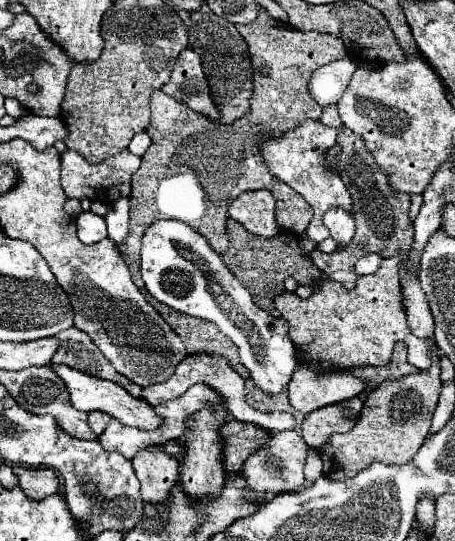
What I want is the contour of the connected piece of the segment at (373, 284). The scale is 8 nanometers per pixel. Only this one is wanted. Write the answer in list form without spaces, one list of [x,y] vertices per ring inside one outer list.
[[[387,258],[381,260],[379,268],[375,274],[369,276],[359,276],[355,288],[347,290],[335,280],[329,278],[319,278],[315,280],[315,292],[309,298],[299,298],[297,294],[283,292],[281,296],[275,298],[275,308],[279,310],[281,318],[287,320],[289,326],[289,338],[295,344],[295,348],[301,352],[301,364],[309,366],[313,372],[325,372],[325,370],[351,370],[351,368],[361,368],[361,366],[385,366],[391,360],[395,342],[405,342],[409,346],[409,364],[415,368],[429,368],[429,346],[425,340],[417,338],[411,334],[405,318],[405,310],[401,306],[401,286],[399,286],[399,276],[397,276],[397,266],[399,258]]]

